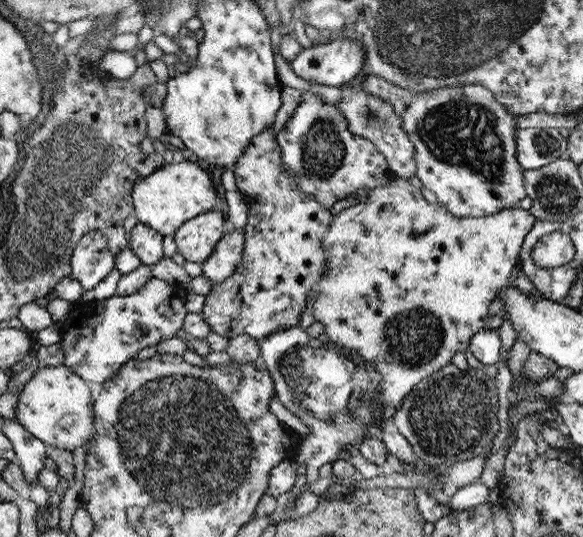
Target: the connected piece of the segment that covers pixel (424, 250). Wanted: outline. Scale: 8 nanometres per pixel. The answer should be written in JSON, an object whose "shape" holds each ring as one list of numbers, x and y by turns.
{"shape":[[402,178,392,179,388,187,380,187,369,192,370,196,365,197,362,202,355,206,345,208,339,214,334,216,330,229,323,237,323,251,327,256,328,272,320,278,320,281,308,292,308,308,314,310,316,321,324,325,325,333,329,337,329,345,344,350,350,357,372,363,372,367,384,378,380,384,379,395,373,399,373,404,377,407,377,424,369,429,369,437,381,440,382,423,387,418,394,419,398,408,404,403,404,399,415,390,424,378,432,375,436,370,444,366,452,365,451,359,456,351,465,353,470,348,472,337,478,334,481,329,488,326,488,307,492,305,492,299,497,297,496,293,507,283,514,266,519,264,519,257,522,254,523,244,530,233,532,226,535,225,537,218,530,210,523,210,520,207,514,207,499,211,494,215,481,218,460,218,452,215,440,202,430,203,416,189,410,185,409,181]]}

